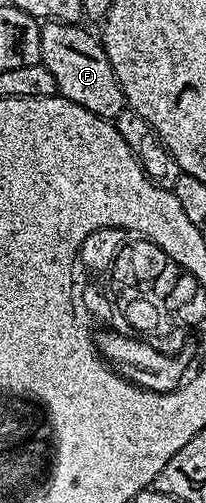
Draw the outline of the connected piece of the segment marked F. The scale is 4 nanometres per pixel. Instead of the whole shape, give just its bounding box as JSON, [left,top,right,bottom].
[41,21,126,120]

